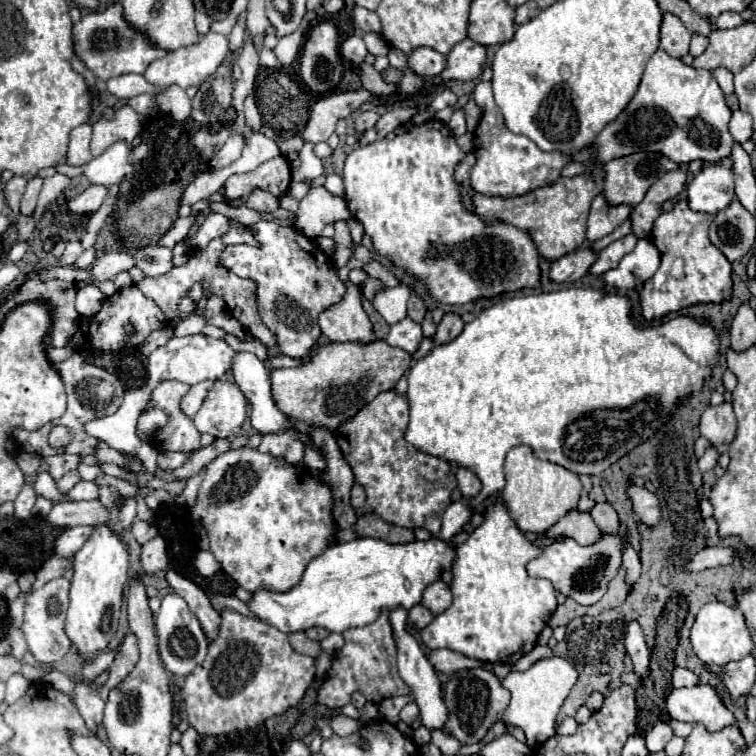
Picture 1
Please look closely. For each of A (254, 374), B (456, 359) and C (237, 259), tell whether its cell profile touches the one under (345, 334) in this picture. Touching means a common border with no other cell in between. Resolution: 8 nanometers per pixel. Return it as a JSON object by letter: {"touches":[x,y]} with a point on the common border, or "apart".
{"A":"apart","B":"apart","C":{"touches":[328,308]}}

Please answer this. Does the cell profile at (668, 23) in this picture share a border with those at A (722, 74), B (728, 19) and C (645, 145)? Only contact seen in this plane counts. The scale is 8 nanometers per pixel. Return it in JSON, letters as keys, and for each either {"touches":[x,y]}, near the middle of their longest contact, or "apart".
{"A":"apart","B":"apart","C":{"touches":[668,53]}}

